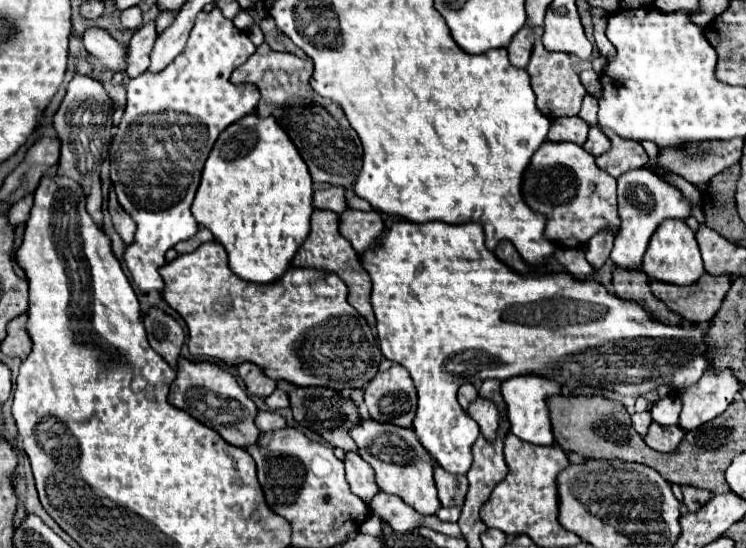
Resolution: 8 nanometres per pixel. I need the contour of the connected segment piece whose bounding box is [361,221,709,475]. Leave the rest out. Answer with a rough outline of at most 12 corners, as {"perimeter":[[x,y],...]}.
{"perimeter":[[397,221],[361,257],[413,431],[453,475],[470,381],[683,393],[705,331],[477,223]]}

